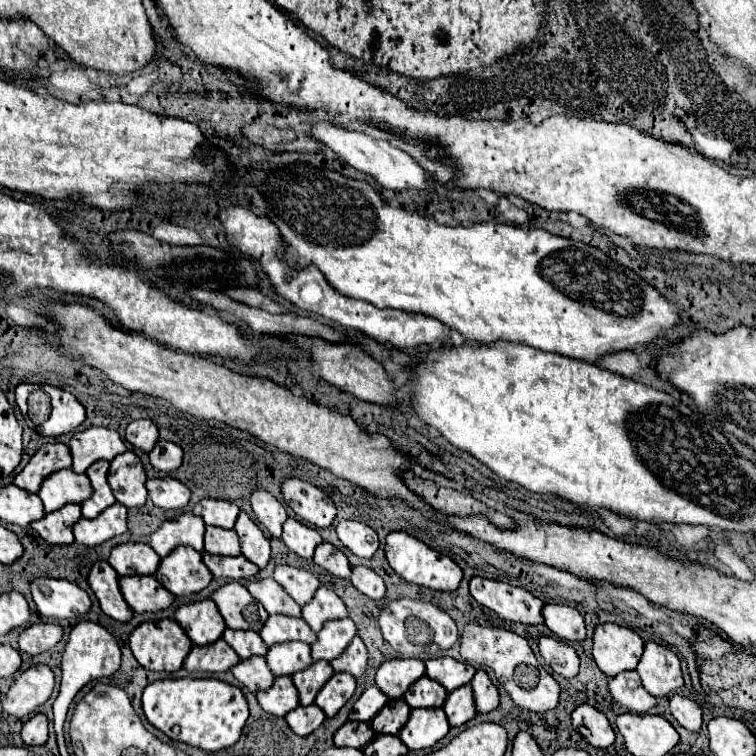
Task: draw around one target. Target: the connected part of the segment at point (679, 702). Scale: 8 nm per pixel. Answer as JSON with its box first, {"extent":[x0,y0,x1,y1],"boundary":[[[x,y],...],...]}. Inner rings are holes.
{"extent":[671,694,701,732],"boundary":[[[675,694],[671,698],[671,714],[683,728],[691,732],[701,730],[701,708],[693,700]]]}

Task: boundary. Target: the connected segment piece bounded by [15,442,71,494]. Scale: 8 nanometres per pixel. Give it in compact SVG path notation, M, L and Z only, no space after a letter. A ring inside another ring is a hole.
M45 444L41 446L29 464L15 476L15 484L27 492L39 492L41 482L57 470L71 466L71 454L65 444Z

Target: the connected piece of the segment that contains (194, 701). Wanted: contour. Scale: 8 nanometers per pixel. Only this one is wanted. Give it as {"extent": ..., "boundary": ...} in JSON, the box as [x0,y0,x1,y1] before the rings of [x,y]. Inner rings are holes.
{"extent":[143,678,249,752],"boundary":[[[215,678],[157,680],[143,692],[143,710],[157,730],[205,752],[217,752],[233,746],[241,738],[241,730],[249,718],[249,706],[243,692]],[[173,726],[179,726],[179,736],[173,736]]]}

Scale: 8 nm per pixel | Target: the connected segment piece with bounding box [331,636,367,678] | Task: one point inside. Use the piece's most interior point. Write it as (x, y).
(353, 661)

